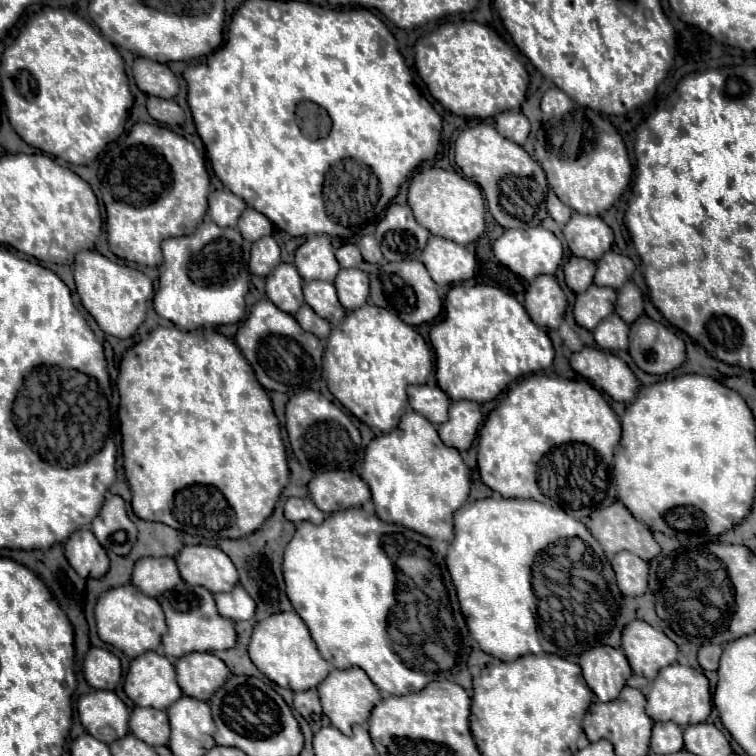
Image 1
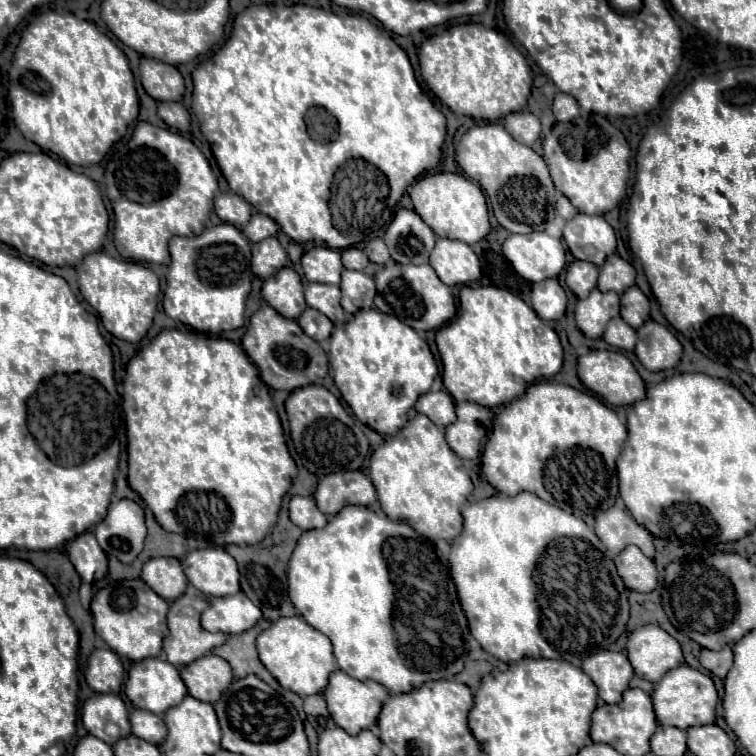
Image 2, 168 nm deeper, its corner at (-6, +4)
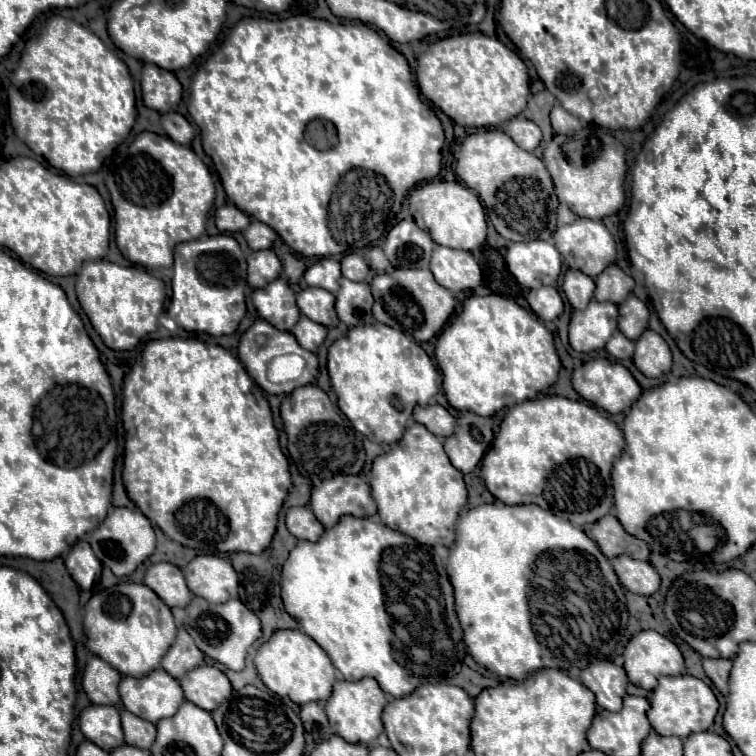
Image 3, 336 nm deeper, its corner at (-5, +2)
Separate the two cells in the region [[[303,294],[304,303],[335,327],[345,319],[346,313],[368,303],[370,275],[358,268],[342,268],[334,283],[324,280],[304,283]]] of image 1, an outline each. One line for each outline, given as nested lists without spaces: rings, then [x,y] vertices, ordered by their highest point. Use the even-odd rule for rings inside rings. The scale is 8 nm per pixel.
[[[342,268],[334,280],[338,300],[346,313],[369,301],[370,275],[358,268]]]
[[[312,280],[304,283],[304,303],[308,304],[317,316],[324,317],[332,327],[341,324],[345,319],[346,311],[341,306],[337,291],[332,282]]]

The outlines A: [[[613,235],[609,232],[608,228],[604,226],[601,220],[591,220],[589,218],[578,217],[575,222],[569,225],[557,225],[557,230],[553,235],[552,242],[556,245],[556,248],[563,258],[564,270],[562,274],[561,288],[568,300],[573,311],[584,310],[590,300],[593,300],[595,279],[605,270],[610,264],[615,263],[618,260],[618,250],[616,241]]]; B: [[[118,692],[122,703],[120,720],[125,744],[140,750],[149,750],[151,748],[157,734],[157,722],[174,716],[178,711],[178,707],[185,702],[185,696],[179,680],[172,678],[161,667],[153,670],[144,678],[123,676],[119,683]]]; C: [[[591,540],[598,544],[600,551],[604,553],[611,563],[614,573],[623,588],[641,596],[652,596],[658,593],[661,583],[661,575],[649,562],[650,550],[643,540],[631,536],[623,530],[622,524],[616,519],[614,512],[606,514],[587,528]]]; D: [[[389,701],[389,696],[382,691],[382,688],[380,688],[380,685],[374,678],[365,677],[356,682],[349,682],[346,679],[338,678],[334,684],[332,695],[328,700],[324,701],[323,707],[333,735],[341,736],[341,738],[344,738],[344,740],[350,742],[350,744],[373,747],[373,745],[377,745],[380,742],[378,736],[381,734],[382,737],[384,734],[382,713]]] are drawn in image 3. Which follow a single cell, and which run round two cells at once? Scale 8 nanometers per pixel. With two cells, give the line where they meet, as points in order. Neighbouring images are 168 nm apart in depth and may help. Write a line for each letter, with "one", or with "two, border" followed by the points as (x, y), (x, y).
A: two, border (566, 268), (577, 269), (594, 279)
B: two, border (121, 708), (151, 721), (155, 725)
C: two, border (609, 559), (626, 553), (635, 559), (648, 561)
D: one

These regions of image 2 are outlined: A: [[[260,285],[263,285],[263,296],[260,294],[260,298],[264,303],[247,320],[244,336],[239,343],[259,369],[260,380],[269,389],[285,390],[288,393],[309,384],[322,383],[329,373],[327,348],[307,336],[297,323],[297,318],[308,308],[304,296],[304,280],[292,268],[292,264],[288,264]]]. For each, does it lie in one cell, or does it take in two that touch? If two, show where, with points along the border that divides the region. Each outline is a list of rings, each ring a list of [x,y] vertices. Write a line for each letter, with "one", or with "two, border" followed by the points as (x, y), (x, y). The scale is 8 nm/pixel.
A: two, border (264, 302), (272, 305), (283, 315), (296, 320)

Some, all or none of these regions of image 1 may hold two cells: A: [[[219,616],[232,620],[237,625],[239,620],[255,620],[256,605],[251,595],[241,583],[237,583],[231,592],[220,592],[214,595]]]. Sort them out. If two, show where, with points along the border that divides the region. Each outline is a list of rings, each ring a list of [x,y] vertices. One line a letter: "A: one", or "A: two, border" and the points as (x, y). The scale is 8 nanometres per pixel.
A: one

